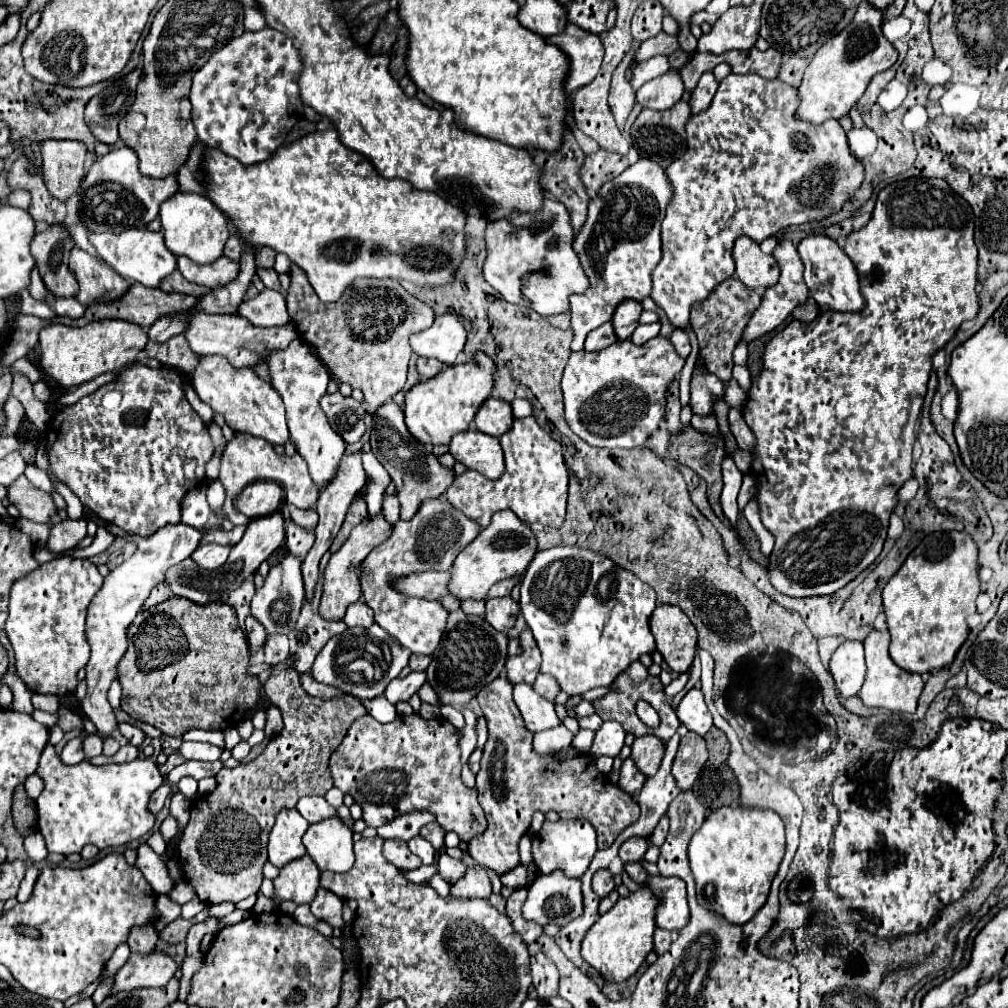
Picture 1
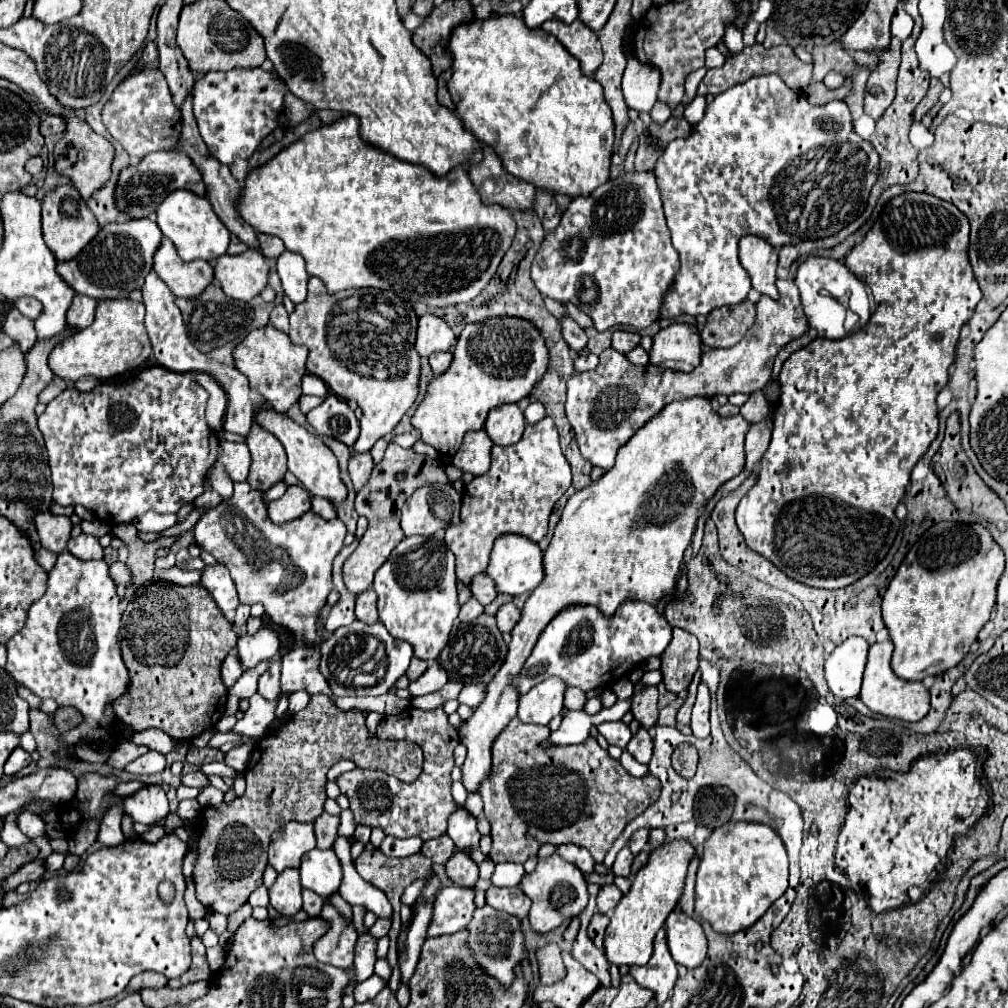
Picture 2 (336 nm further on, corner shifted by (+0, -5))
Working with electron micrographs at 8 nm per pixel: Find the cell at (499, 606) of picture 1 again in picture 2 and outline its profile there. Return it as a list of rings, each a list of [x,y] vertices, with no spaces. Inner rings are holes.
[[[513,602],[503,604],[503,606],[497,610],[497,614],[495,614],[495,618],[497,618],[497,628],[499,628],[501,632],[511,632],[513,626],[517,624],[519,616],[521,616],[521,610],[519,610]]]

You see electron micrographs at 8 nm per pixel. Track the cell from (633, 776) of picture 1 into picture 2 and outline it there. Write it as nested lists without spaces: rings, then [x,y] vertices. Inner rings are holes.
[[[639,728],[639,732],[631,738],[631,742],[625,748],[639,764],[649,764],[651,754],[653,754],[653,740],[651,734],[643,728]]]

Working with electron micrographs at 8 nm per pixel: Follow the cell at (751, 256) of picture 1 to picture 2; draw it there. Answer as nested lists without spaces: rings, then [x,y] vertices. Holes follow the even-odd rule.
[[[743,236],[739,240],[739,262],[747,270],[757,292],[771,296],[773,300],[779,298],[775,286],[777,254],[769,242],[761,240],[759,236]]]

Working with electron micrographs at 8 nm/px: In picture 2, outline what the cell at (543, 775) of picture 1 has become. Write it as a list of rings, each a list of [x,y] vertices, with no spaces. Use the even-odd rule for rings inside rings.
[[[513,718],[509,726],[497,736],[493,742],[493,772],[481,784],[481,798],[485,802],[485,818],[491,824],[491,852],[489,858],[493,862],[519,862],[523,864],[529,856],[535,856],[543,842],[549,844],[577,844],[591,852],[595,862],[603,862],[607,850],[623,832],[623,828],[643,814],[655,800],[661,790],[661,784],[653,776],[633,778],[629,776],[619,760],[613,760],[607,750],[603,750],[595,738],[587,738],[583,744],[577,746],[555,746],[543,744],[551,736],[549,726],[539,724],[525,724],[519,718]],[[539,746],[539,748],[537,748]],[[537,748],[537,750],[535,750]],[[561,770],[561,772],[553,772]],[[551,774],[563,774],[563,778],[551,778]],[[573,774],[573,776],[569,776]],[[549,776],[549,778],[545,778]],[[507,796],[507,798],[505,798]]]

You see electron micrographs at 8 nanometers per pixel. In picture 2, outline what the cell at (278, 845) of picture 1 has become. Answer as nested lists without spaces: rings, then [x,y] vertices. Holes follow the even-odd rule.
[[[289,822],[281,830],[273,832],[269,844],[269,864],[283,872],[285,868],[299,868],[305,852],[315,848],[313,824]]]

